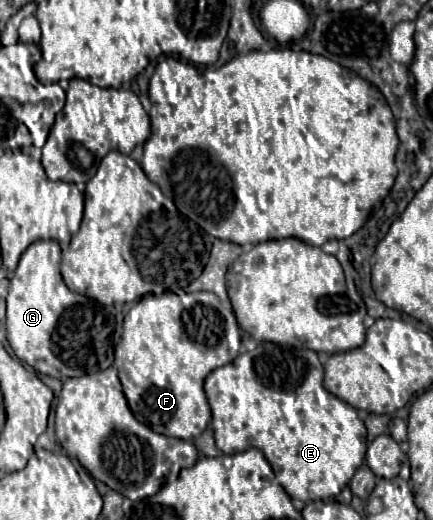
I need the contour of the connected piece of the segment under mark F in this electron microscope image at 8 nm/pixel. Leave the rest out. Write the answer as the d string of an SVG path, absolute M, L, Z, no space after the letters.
M211 291L196 292L191 309L181 305L181 309L173 309L173 311L169 309L165 317L165 293L145 295L125 315L122 338L114 348L115 358L112 366L118 371L124 395L129 401L133 415L143 425L167 437L195 439L205 431L211 419L211 409L203 393L203 381L215 367L231 363L239 355L239 349L241 349L241 333L230 300L227 307L223 305L223 299L219 299Z

